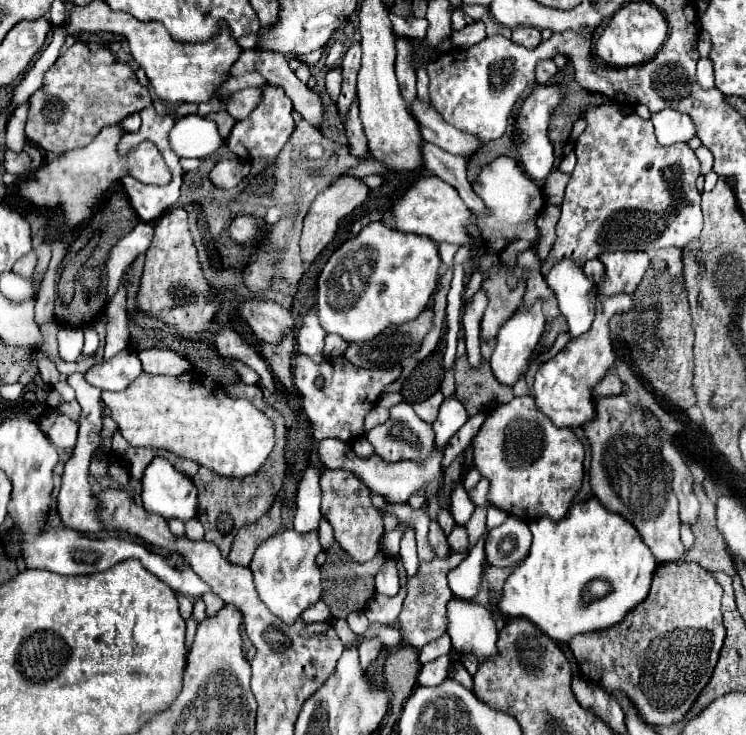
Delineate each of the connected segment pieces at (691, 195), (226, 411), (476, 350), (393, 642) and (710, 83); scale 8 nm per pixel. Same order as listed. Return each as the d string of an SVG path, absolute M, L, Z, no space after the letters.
M608 102L586 112L586 130L578 138L574 152L578 162L566 186L562 216L556 226L558 238L540 268L542 274L548 274L550 268L560 260L572 260L574 264L582 266L586 260L598 258L602 252L642 250L652 254L670 246L684 248L690 240L700 236L702 210L700 192L696 188L700 162L688 144L660 146L654 138L654 126L650 126L648 120L642 120L636 112L622 114L618 104Z
M196 370L174 378L142 374L142 378L136 378L132 386L126 388L124 392L102 392L102 400L112 410L110 416L116 420L124 440L130 446L162 448L176 456L194 460L200 466L206 466L220 476L244 478L258 472L258 468L264 464L264 460L274 448L274 424L250 402L234 400L226 396L216 382L212 382L210 378L202 376Z
M478 290L476 296L472 298L472 302L468 306L464 306L464 312L462 312L466 356L468 356L468 362L472 362L472 366L480 366L484 360L482 352L480 352L480 322L482 322L486 304L488 304L486 294L482 290Z
M370 624L370 626L376 626L376 638L384 644L384 646L398 646L400 644L400 638L398 638L398 630L396 628L390 628L390 626L384 626L384 624Z
M700 58L700 60L698 60L696 78L698 78L698 84L700 84L704 90L714 88L714 72L712 72L712 62L710 62L708 58Z

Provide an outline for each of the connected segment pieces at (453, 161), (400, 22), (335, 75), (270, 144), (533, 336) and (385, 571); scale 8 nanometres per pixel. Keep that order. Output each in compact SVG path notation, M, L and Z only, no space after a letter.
M422 142L422 158L424 158L424 168L428 168L432 174L442 178L444 182L450 182L460 192L470 212L482 214L482 210L486 210L482 206L482 200L472 192L472 186L466 182L466 160L464 158L454 158L452 154L446 154L444 150L428 142Z
M392 12L389 18L396 36L407 36L413 40L423 40L426 37L428 21L425 18L403 18Z
M334 66L328 74L326 74L326 92L330 94L330 98L336 102L340 96L340 86L342 86L342 66Z
M264 84L262 86L262 100L260 104L250 112L248 118L240 120L234 124L230 138L228 138L228 148L244 158L244 160L254 160L254 158L276 158L286 140L290 138L294 130L294 120L292 120L292 102L284 94L280 86Z
M536 300L530 308L518 308L500 326L498 336L496 336L496 348L494 348L494 354L490 358L490 366L492 366L494 376L502 384L512 386L518 380L518 376L528 368L528 358L530 358L532 350L536 348L536 344L540 340L540 334L544 332L544 324L546 324L546 316L542 312L542 300Z
M388 556L384 560L384 566L376 574L376 592L386 596L396 596L400 590L400 578L398 578L398 556Z

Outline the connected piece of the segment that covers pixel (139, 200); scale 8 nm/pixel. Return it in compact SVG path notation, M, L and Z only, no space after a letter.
M180 162L176 166L172 166L172 172L174 172L172 182L166 186L142 184L136 178L132 178L130 174L122 176L122 186L142 222L152 222L152 220L160 218L180 198L180 190L184 184L184 178L182 178L184 170L180 166Z

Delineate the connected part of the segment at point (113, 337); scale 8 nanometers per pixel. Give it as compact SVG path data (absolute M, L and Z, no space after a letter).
M120 282L116 296L106 306L108 314L108 332L104 346L104 360L110 360L120 350L128 346L128 314L126 314L126 288Z

